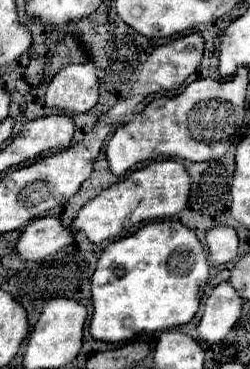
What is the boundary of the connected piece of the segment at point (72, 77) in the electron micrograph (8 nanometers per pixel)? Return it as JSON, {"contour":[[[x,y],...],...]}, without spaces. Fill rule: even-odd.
{"contour":[[[87,63],[67,65],[57,71],[47,87],[47,107],[65,113],[85,113],[99,99],[97,67]]]}

